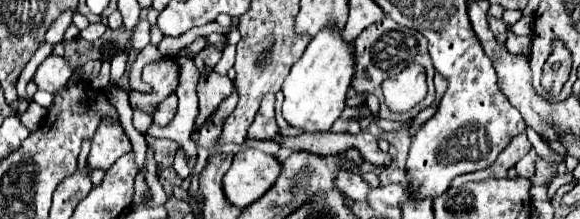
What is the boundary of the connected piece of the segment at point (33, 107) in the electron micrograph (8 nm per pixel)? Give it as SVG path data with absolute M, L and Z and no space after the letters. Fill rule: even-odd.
M33 101L18 118L31 132L34 132L43 126L44 120L46 120L43 117L46 115L47 110Z

